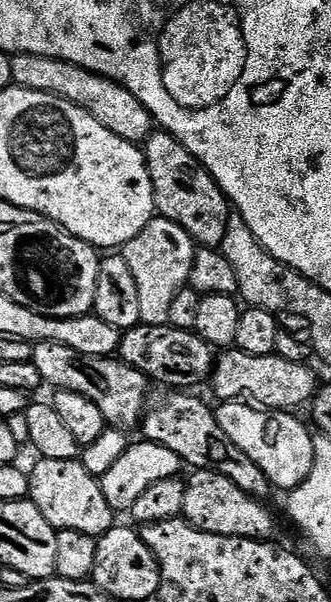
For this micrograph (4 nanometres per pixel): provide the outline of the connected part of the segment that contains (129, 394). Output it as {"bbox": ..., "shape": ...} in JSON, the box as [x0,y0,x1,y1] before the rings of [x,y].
{"bbox":[34,341,148,431],"shape":[[[39,341],[34,345],[34,366],[40,371],[43,382],[51,385],[51,390],[67,389],[84,395],[96,408],[104,414],[107,426],[123,431],[137,430],[141,426],[147,412],[146,385],[148,378],[131,365],[114,357],[89,357],[72,347],[64,347],[60,343]]]}

